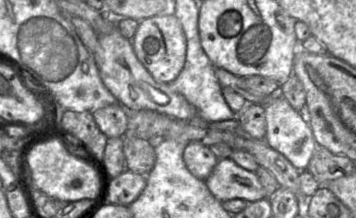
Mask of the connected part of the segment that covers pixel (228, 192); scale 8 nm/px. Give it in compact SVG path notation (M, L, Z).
M231 158L219 159L205 184L221 202L232 199L254 202L266 197L255 172L239 166Z

